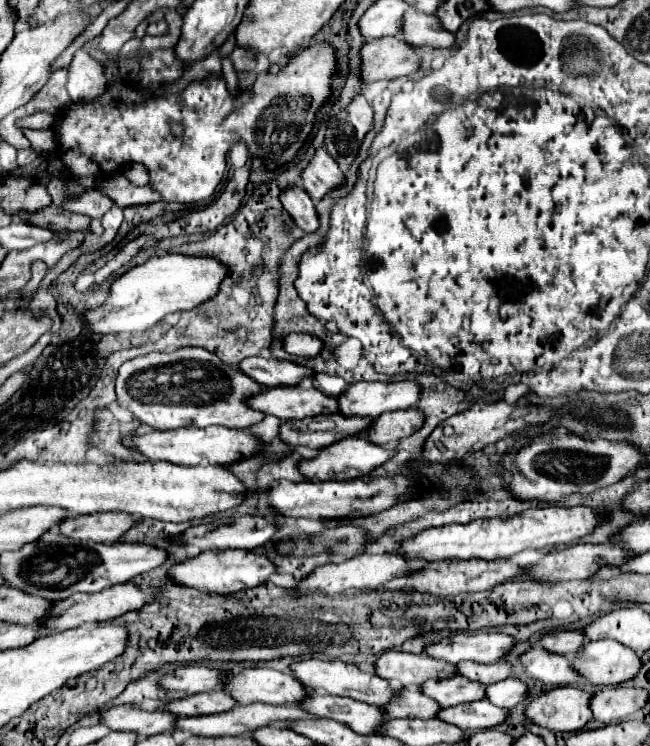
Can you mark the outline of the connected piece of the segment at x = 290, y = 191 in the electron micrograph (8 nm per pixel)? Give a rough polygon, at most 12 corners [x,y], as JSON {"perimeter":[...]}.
{"perimeter":[[292,185],[280,203],[302,231],[318,229],[310,195]]}

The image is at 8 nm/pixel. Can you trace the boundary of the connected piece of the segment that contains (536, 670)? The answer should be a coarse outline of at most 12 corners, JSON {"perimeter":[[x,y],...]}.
{"perimeter":[[540,645],[518,655],[526,673],[544,685],[582,679],[564,655]]}

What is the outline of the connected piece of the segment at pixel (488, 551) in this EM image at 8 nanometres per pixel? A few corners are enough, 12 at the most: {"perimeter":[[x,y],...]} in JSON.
{"perimeter":[[590,507],[526,509],[420,531],[412,561],[500,559],[590,533]]}

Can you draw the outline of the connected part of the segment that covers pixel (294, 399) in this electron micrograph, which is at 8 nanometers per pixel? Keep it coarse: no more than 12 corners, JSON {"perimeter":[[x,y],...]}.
{"perimeter":[[270,387],[248,407],[286,419],[336,413],[320,389]]}

